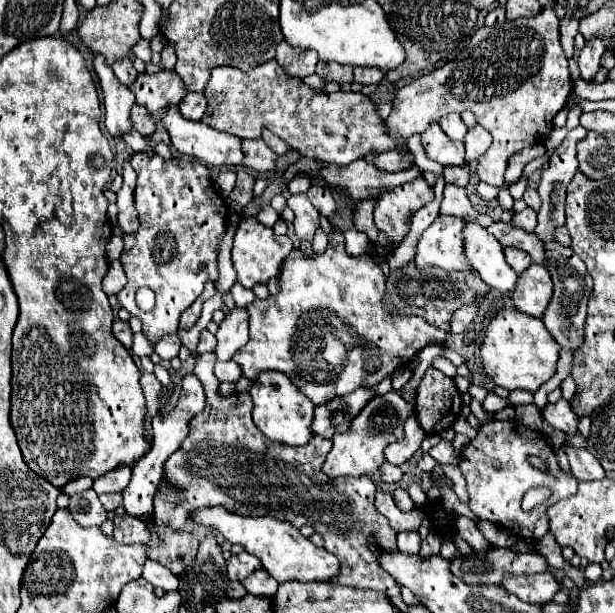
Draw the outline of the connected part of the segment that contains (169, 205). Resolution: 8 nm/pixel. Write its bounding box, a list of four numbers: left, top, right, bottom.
[117,152,227,344]

